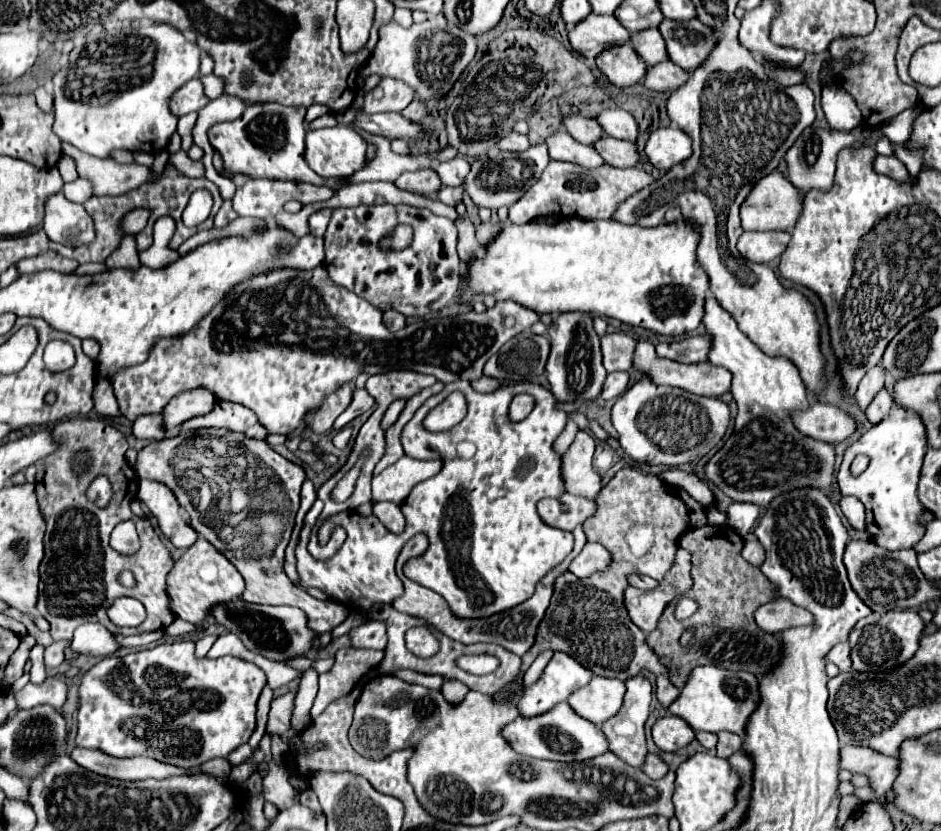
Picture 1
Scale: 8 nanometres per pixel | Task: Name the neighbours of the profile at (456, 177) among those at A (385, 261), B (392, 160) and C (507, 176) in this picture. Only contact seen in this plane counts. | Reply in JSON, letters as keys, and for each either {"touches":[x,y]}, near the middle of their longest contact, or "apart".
{"A":"apart","B":{"touches":[449,159]},"C":{"touches":[467,173]}}

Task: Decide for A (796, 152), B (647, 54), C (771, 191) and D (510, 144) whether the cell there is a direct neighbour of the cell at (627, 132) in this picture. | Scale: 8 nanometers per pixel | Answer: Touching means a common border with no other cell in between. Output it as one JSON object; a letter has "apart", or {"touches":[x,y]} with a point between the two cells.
{"A":"apart","B":"apart","C":"apart","D":"apart"}

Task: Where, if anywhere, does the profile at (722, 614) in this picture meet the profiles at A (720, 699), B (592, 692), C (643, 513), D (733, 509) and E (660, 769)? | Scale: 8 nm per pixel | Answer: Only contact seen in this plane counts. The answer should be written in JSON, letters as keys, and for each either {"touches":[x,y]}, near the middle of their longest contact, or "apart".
{"A":{"touches":[718,667]},"B":"apart","C":{"touches":[660,663]},"D":{"touches":[735,530]},"E":"apart"}

